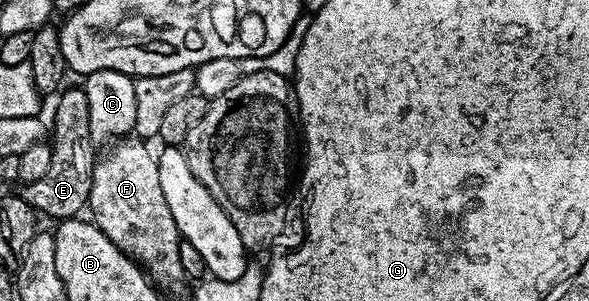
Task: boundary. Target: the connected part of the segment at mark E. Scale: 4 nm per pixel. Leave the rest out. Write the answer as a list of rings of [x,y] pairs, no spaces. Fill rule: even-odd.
[[[81,87],[63,89],[50,121],[50,144],[53,150],[51,165],[43,178],[22,184],[16,194],[37,213],[54,218],[56,222],[77,217],[89,205],[92,174],[96,163],[94,139],[91,134],[88,98]],[[82,211],[82,212],[80,212]]]

